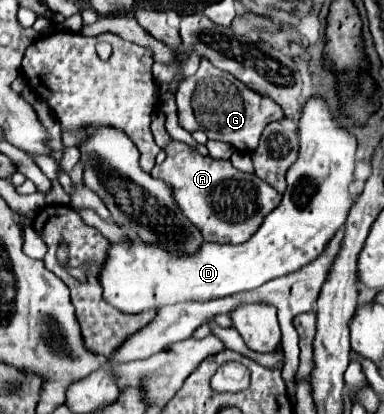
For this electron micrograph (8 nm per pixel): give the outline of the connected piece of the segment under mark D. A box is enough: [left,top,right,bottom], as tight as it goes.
[99,98,357,314]

